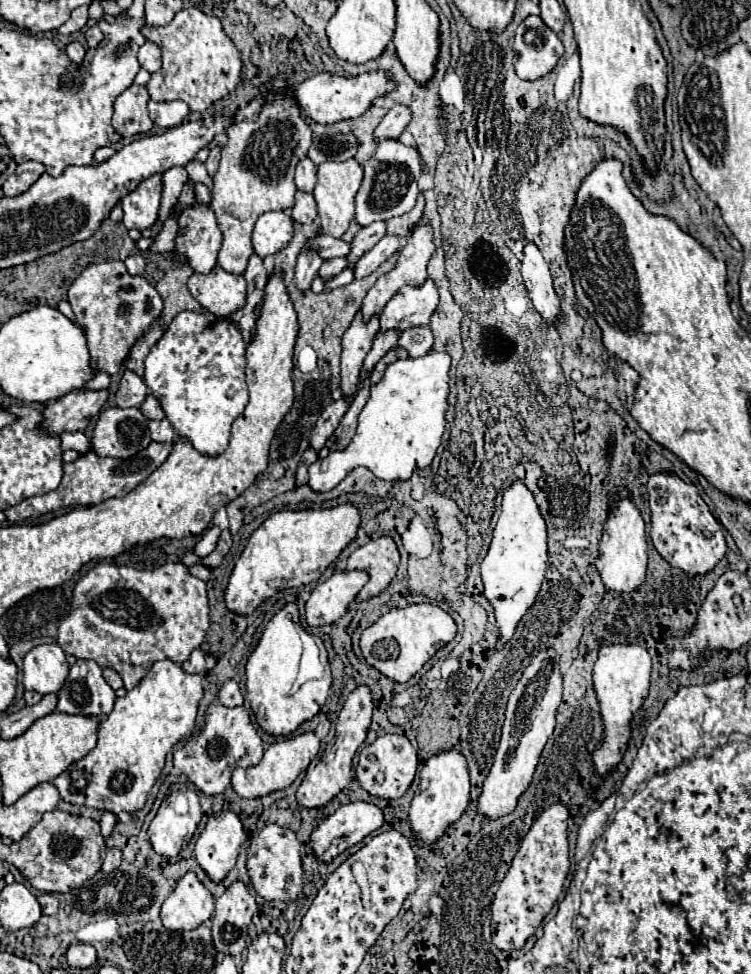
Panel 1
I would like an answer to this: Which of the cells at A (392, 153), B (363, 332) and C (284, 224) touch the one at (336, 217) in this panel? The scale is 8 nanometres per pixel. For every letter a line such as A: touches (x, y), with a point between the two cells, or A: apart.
A: touches (356, 193)
B: apart
C: apart

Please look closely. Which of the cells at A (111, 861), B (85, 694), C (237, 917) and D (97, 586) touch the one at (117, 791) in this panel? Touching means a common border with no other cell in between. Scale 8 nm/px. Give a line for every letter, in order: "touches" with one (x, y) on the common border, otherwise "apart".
A: apart
B: touches (110, 711)
C: apart
D: touches (151, 667)

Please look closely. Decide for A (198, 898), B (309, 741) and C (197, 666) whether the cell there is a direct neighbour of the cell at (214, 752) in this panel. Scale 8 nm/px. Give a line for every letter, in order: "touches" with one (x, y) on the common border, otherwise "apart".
A: apart
B: touches (247, 767)
C: apart

